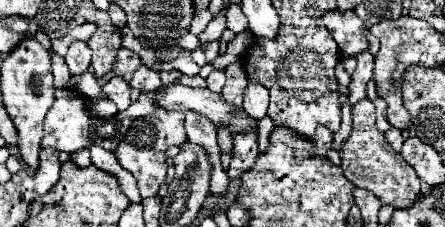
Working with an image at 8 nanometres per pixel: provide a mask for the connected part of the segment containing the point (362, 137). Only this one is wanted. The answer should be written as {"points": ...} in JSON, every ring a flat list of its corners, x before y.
{"points":[[365,97,359,103,351,107,353,115,353,129,349,133,349,139,341,145,341,169,345,177,355,183,355,187,371,191,383,205,391,205,395,209,407,209,419,199,421,195,421,181,411,169,409,163,401,157,401,153,393,151,393,147,387,143,385,135,375,127,375,107]]}

